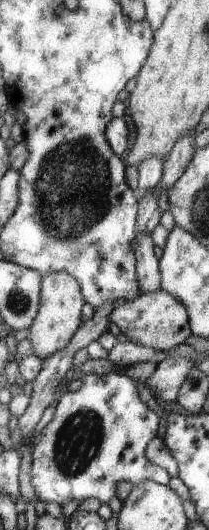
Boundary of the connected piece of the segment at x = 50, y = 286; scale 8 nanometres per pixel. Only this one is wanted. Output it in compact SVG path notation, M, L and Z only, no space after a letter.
M51 272L42 278L42 284L43 310L38 311L39 318L34 319L35 326L30 327L28 336L34 355L41 360L51 357L69 345L74 335L82 327L82 310L86 304L81 284L67 272Z

